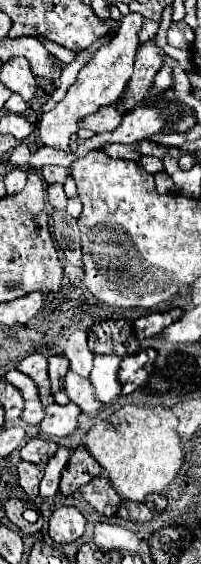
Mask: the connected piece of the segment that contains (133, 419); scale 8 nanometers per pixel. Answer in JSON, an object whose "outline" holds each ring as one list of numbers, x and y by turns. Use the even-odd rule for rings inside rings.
{"outline":[[123,406,117,412,113,412,111,416,107,416,105,420,99,420,97,424,93,424,87,430,87,434,85,434,85,448,103,466,107,478,111,480,111,486,115,488,115,492,123,500,143,502,145,496,149,496,153,492,165,494,167,486,171,484,171,480,181,470,181,464,183,464,183,444,181,444,177,432,175,432,175,428,177,428,177,418,173,416,171,410,165,410,161,406,155,406,155,408]]}

